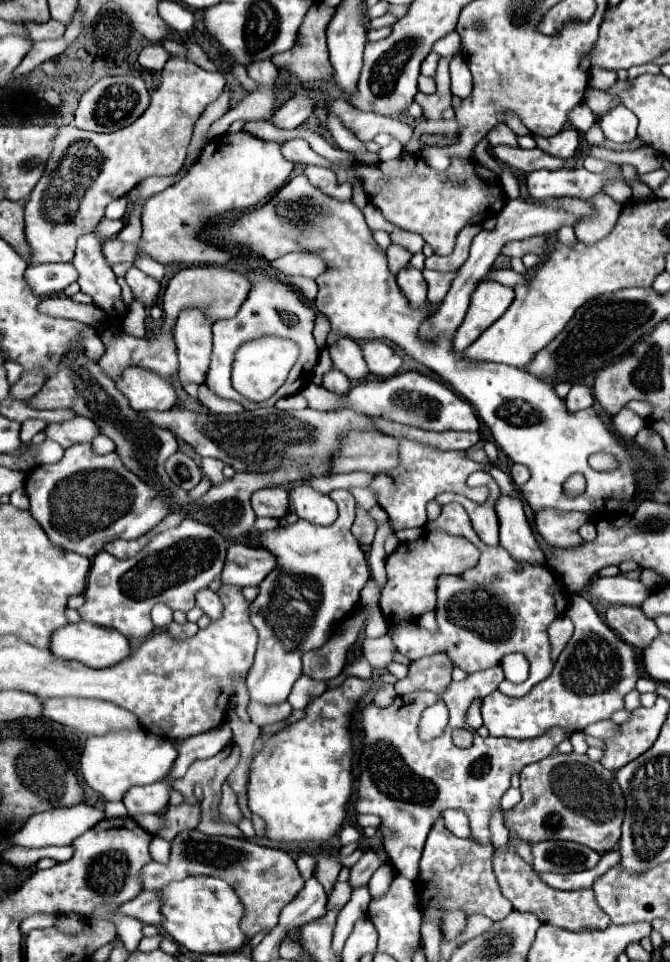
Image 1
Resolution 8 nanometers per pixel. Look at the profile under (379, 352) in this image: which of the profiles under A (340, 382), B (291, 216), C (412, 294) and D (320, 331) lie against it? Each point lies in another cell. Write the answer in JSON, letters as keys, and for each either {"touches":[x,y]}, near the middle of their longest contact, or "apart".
{"A":"apart","B":{"touches":[375,339]},"C":"apart","D":"apart"}

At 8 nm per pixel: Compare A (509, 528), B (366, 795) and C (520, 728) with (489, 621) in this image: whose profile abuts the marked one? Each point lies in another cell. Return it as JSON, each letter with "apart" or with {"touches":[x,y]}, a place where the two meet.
{"A":{"touches":[519,561]},"B":{"touches":[484,669]},"C":{"touches":[531,689]}}

